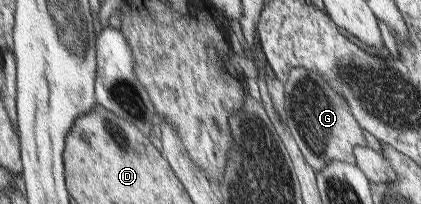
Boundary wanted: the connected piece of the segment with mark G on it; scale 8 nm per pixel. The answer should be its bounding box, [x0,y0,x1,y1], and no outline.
[285,68,365,167]

